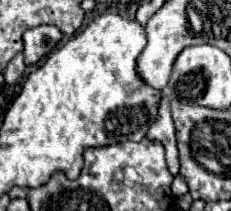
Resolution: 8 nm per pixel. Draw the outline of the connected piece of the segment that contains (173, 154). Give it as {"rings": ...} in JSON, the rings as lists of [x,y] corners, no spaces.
{"rings":[[[162,95],[160,99],[160,109],[158,117],[154,123],[148,127],[146,133],[148,139],[160,141],[166,149],[166,161],[168,169],[172,175],[178,175],[178,149],[176,149],[176,135],[174,135],[174,121],[172,121],[172,111],[170,111],[170,97]]]}

